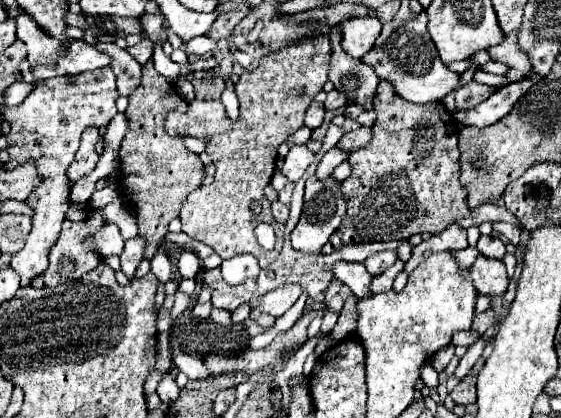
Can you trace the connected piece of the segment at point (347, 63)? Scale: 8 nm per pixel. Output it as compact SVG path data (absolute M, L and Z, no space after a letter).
M338 26L330 28L328 38L330 38L330 44L332 44L328 80L334 84L336 90L348 94L350 102L360 104L364 108L370 108L380 78L376 76L372 66L344 54L344 50L340 46L342 34L340 34Z

